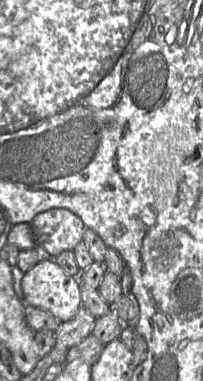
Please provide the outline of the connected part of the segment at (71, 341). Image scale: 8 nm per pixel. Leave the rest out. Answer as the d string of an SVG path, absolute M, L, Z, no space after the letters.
M83 306L69 321L62 323L56 330L56 343L49 356L55 363L66 360L68 351L89 337L94 329L96 318Z

